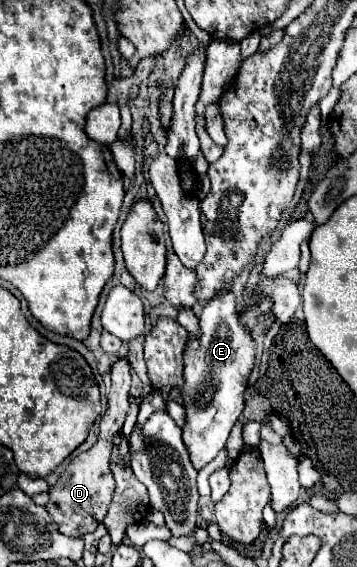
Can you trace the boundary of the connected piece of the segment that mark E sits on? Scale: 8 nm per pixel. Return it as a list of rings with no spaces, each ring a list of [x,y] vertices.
[[[230,286],[220,290],[214,298],[210,298],[200,314],[200,336],[188,334],[188,340],[184,346],[184,384],[180,388],[180,394],[186,410],[186,424],[182,428],[182,440],[188,448],[190,462],[196,470],[202,470],[224,448],[232,426],[244,412],[244,394],[256,364],[256,340],[252,332],[240,324],[240,314],[236,310],[236,304],[238,302]]]

